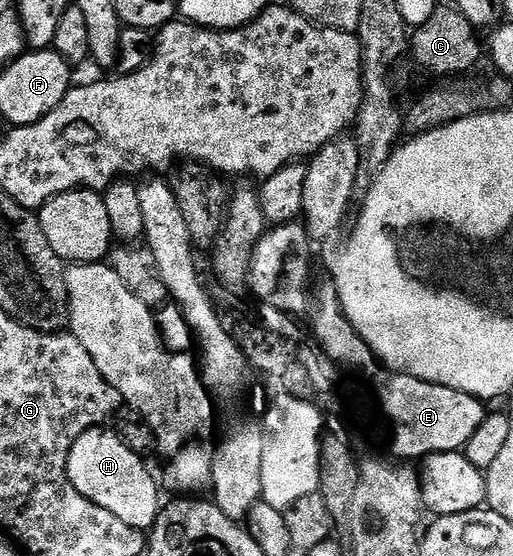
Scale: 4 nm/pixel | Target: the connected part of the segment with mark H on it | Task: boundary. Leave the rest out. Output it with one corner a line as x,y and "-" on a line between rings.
92,427
80,435
69,450
65,474
73,488
87,497
87,501
99,505
99,509
107,509
107,513
115,513
123,525
148,532
163,506
163,499
157,496
158,480
157,483
153,480
144,461
115,432
105,430
109,429

